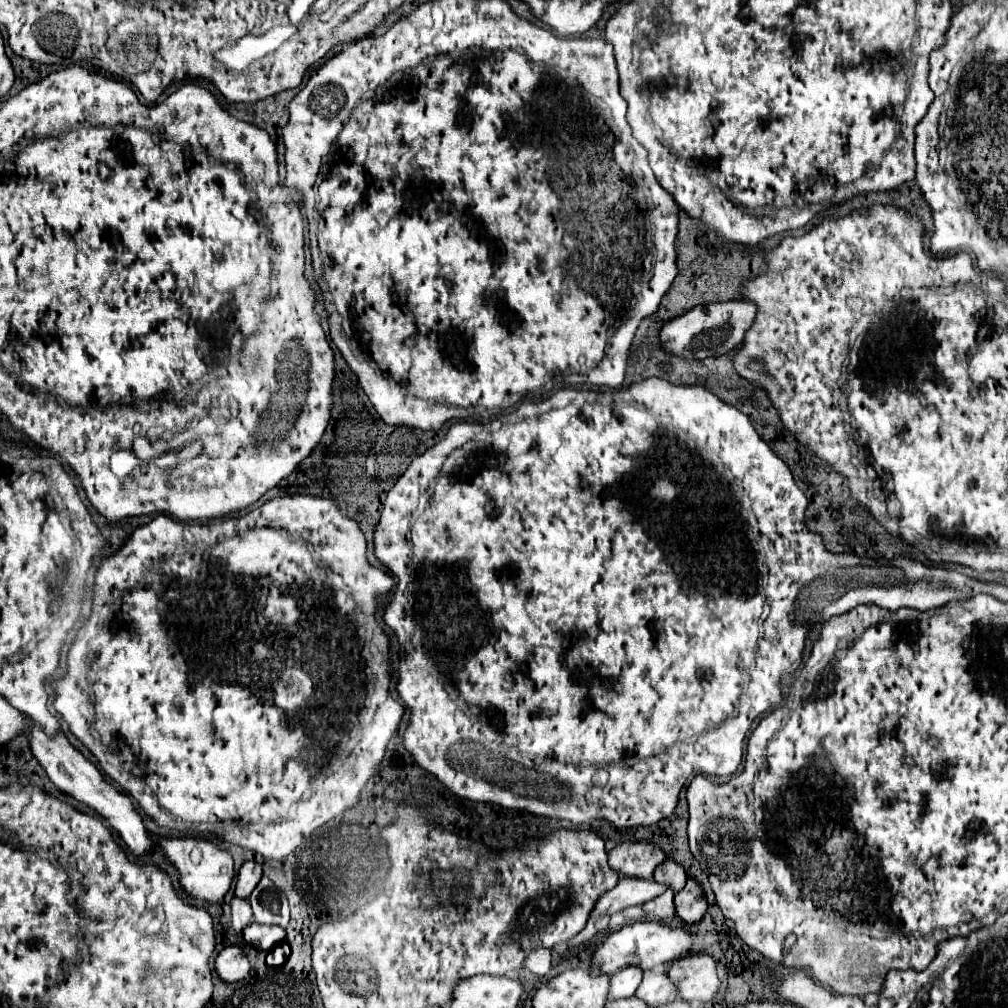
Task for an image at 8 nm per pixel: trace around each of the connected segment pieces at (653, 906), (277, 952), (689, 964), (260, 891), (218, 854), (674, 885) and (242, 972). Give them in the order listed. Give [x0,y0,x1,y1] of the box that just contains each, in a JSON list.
[[642,891,674,921],[266,941,290,967],[668,955,720,1005],[250,877,290,927],[154,837,234,903],[654,859,686,893],[214,945,250,983]]

